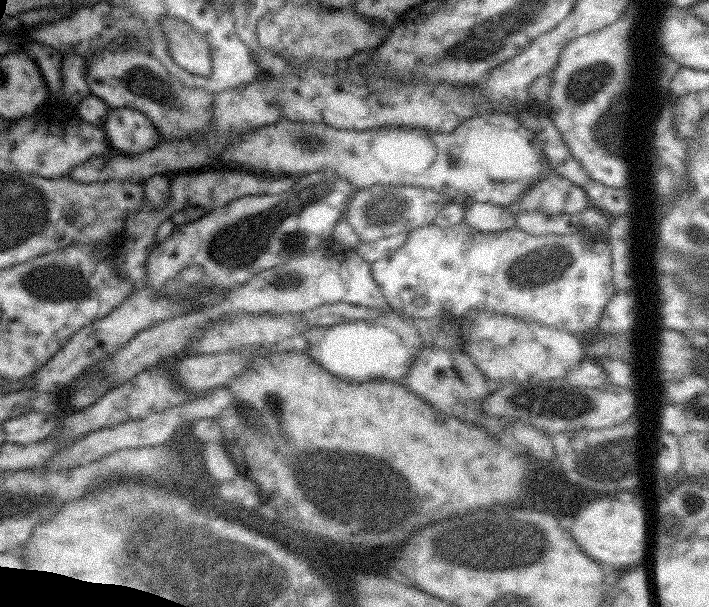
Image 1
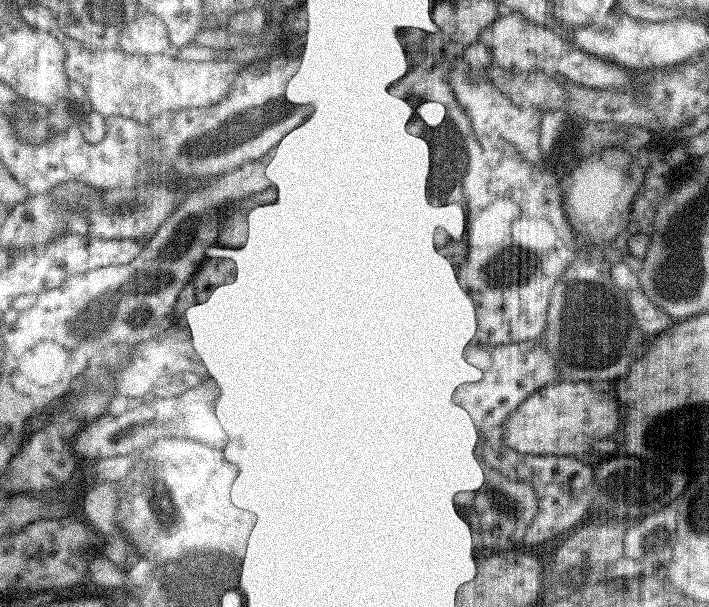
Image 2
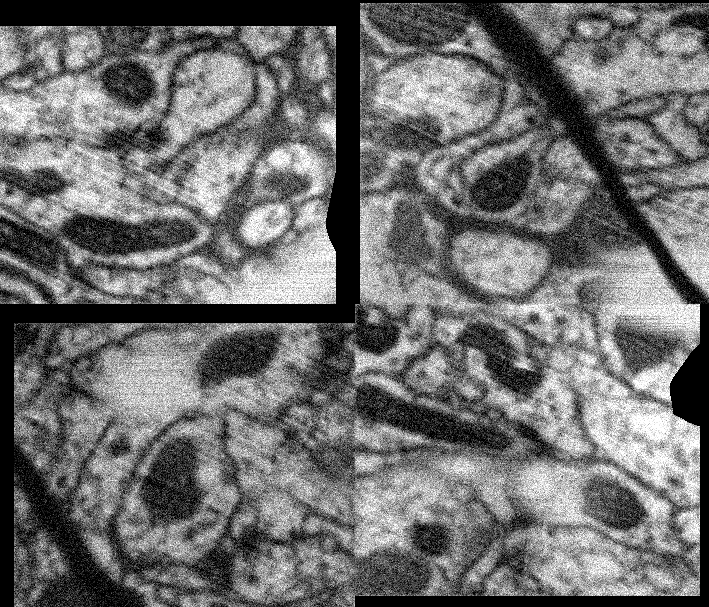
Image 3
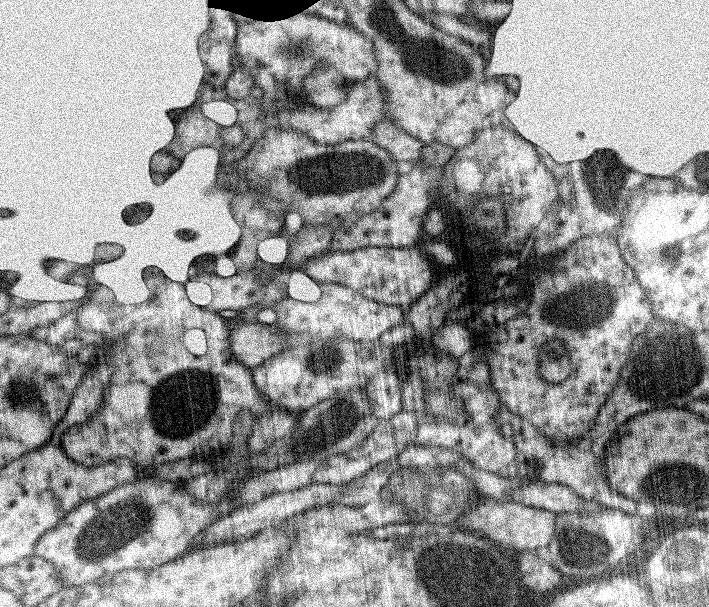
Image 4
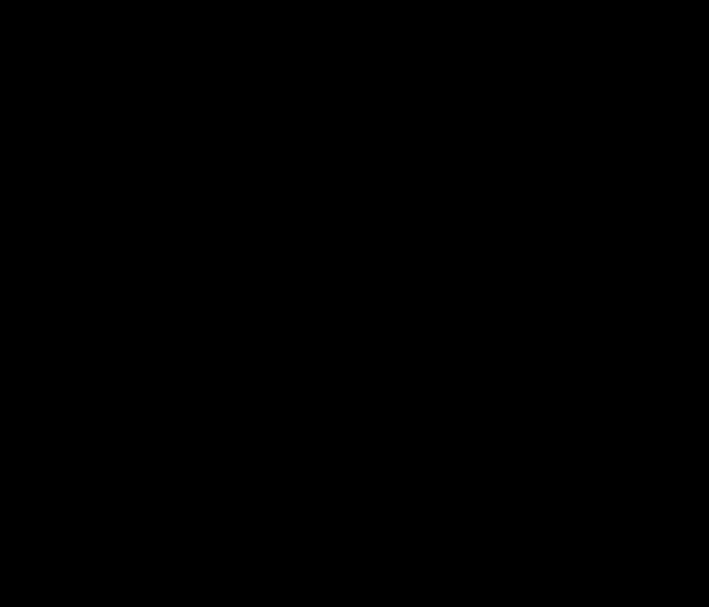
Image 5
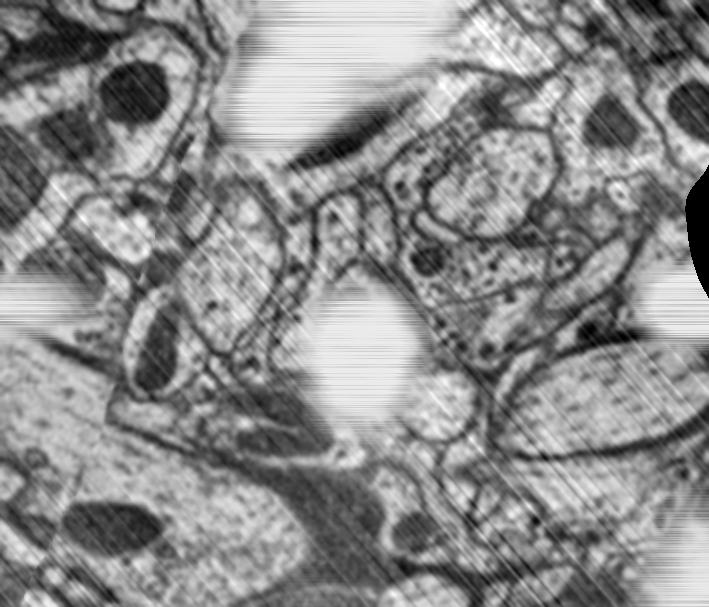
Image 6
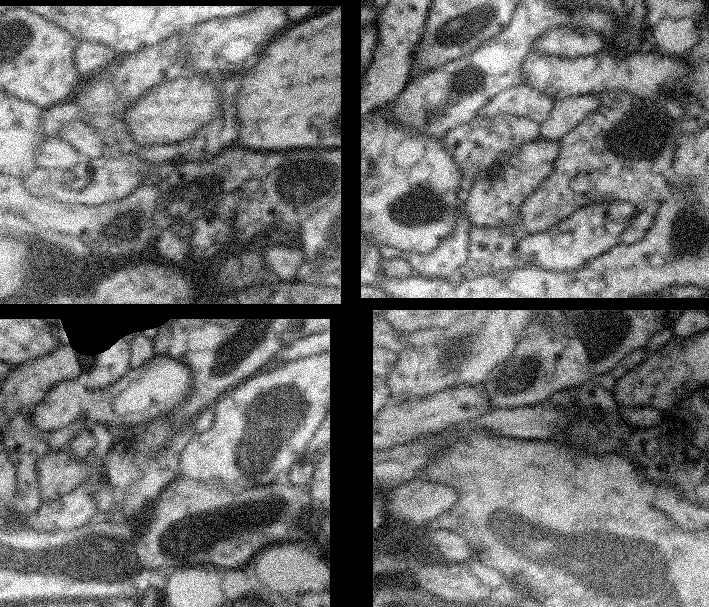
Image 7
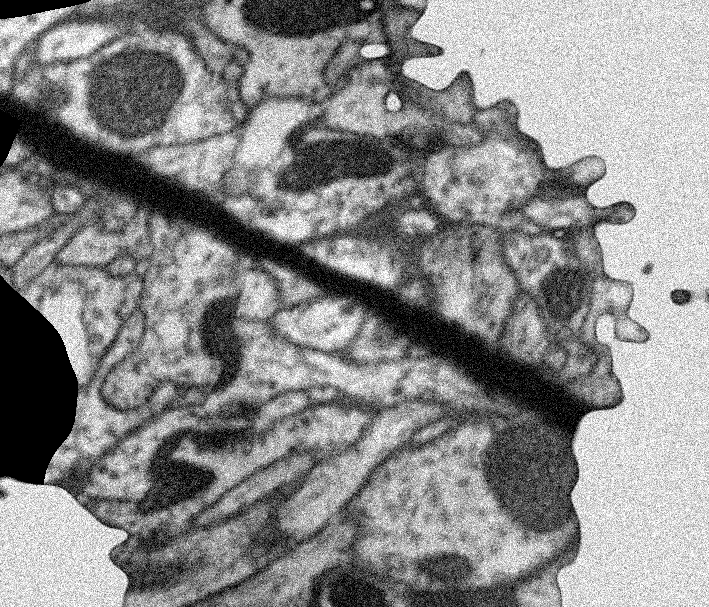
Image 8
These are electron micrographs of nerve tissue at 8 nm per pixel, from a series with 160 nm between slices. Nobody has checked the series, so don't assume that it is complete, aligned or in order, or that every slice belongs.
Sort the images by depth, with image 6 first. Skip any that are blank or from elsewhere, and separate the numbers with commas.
6, 7, 1, 2, 3, 4, 8

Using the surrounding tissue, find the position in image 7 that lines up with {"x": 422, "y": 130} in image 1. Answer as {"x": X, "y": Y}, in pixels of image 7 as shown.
{"x": 209, "y": 565}

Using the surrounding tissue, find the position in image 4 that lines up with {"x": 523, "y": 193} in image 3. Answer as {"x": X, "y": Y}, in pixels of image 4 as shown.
{"x": 566, "y": 550}

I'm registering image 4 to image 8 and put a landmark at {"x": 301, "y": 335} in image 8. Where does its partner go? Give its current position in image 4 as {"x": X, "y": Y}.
{"x": 264, "y": 391}

